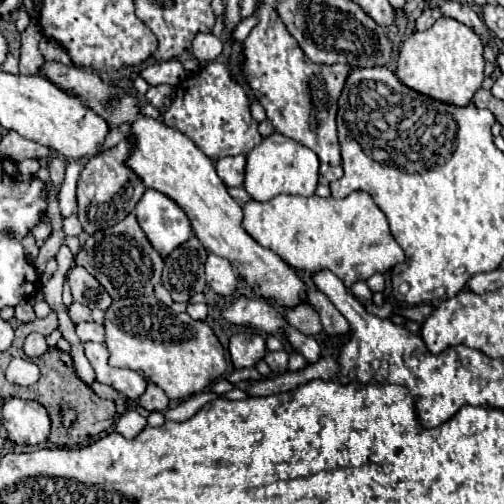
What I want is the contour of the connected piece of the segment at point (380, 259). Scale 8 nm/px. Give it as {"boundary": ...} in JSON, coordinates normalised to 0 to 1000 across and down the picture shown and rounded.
{"boundary":[[[702,381],[679,397],[579,385],[548,389],[532,401],[496,397],[484,409],[480,448],[512,484],[548,500],[579,532],[603,536],[611,550],[623,536],[651,532],[679,552],[687,571],[802,516],[802,500],[782,476],[762,421],[726,381]]]}

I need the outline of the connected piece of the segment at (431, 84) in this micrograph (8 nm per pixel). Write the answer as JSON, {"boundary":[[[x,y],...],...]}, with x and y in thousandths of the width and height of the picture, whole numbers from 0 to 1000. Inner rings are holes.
{"boundary":[[[873,36],[857,56],[821,63],[798,83],[786,119],[786,151],[802,171],[841,190],[901,210],[925,210],[960,155],[956,79],[901,36]]]}

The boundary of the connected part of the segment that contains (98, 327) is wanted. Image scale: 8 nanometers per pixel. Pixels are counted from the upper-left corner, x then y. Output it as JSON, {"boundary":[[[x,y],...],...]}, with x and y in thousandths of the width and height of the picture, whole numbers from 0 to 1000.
{"boundary":[[[159,639],[151,643],[151,663],[163,679],[206,679],[206,647],[190,639]]]}

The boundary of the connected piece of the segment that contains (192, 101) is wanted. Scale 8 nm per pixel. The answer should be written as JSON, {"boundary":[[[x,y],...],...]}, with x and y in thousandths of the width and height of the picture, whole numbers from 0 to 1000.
{"boundary":[[[417,123],[401,135],[401,143],[369,151],[349,171],[341,210],[321,234],[333,250],[349,250],[377,278],[385,278],[421,321],[448,310],[492,306],[520,278],[512,242],[496,226],[492,190],[484,175],[460,155],[460,139],[448,123]]]}

